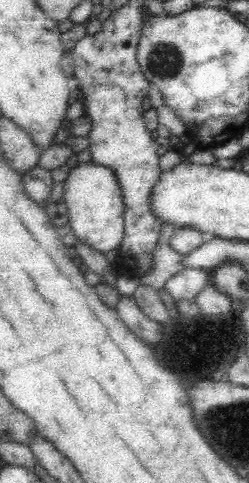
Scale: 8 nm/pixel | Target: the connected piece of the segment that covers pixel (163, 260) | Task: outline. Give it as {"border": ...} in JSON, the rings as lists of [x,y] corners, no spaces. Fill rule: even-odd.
{"border":[[[163,223],[160,235],[152,253],[152,269],[147,275],[141,276],[139,285],[151,286],[154,290],[164,287],[165,282],[178,271],[182,270],[182,254],[170,247],[169,239],[175,230],[174,225]]]}

